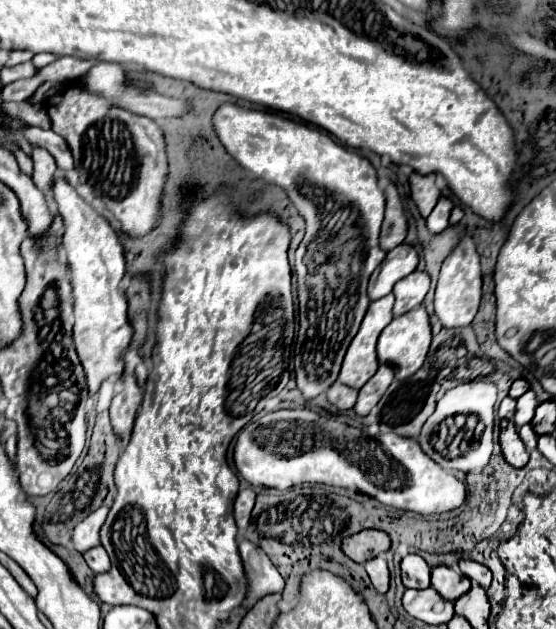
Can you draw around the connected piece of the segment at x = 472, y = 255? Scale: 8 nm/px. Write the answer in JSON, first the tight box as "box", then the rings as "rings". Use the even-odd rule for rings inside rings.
{"box":[435,235,483,327],"rings":[[[465,235],[457,249],[445,259],[439,283],[435,289],[435,315],[443,323],[443,327],[467,327],[475,319],[483,297],[483,275],[481,275],[481,261],[477,255],[475,241]]]}

